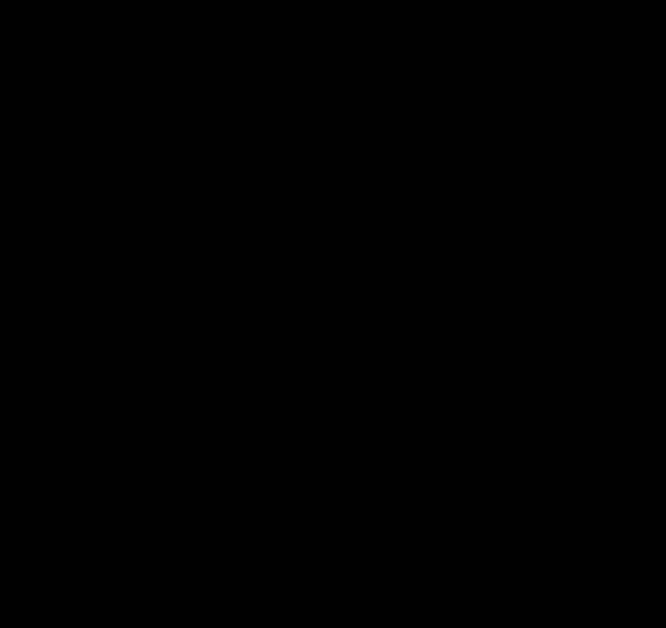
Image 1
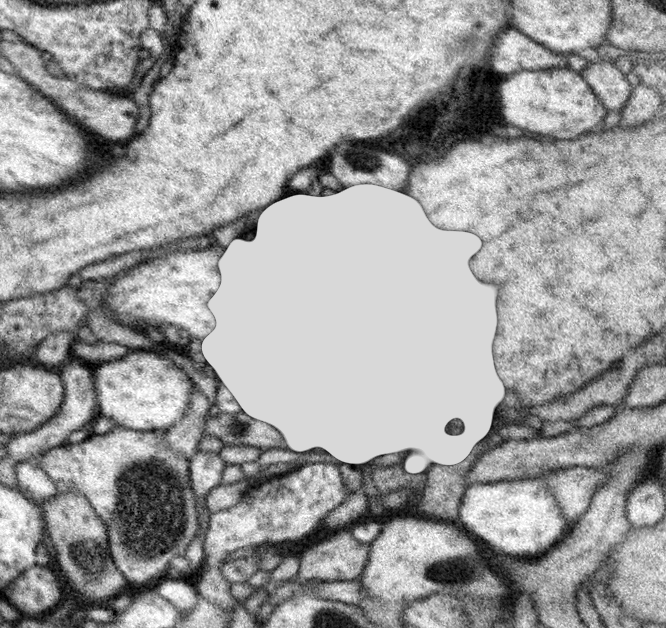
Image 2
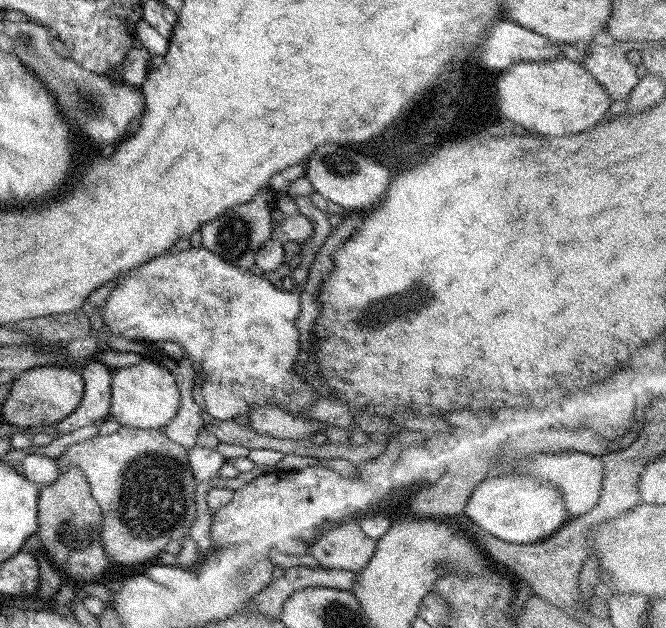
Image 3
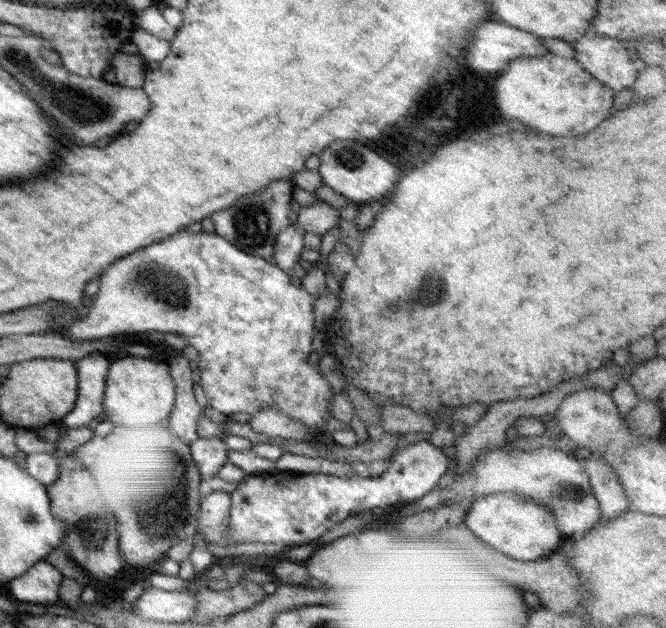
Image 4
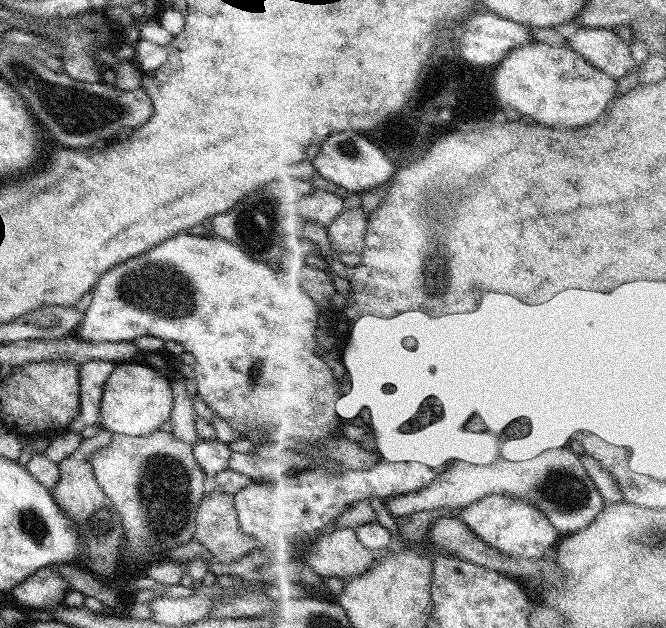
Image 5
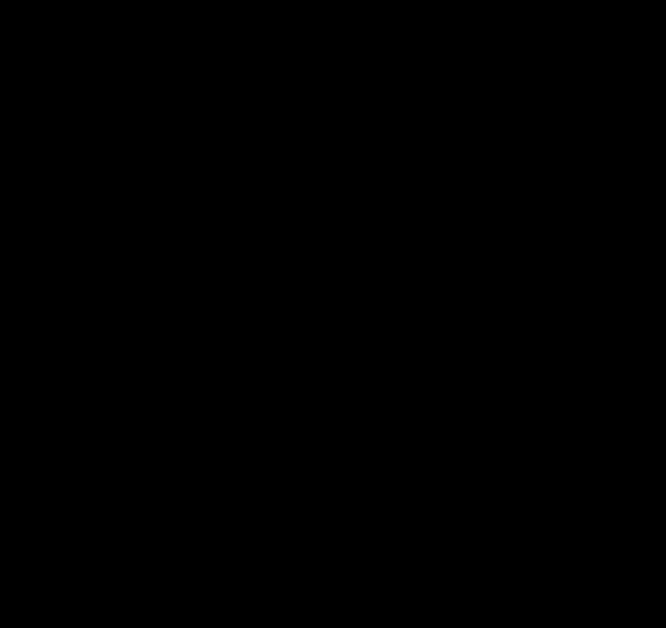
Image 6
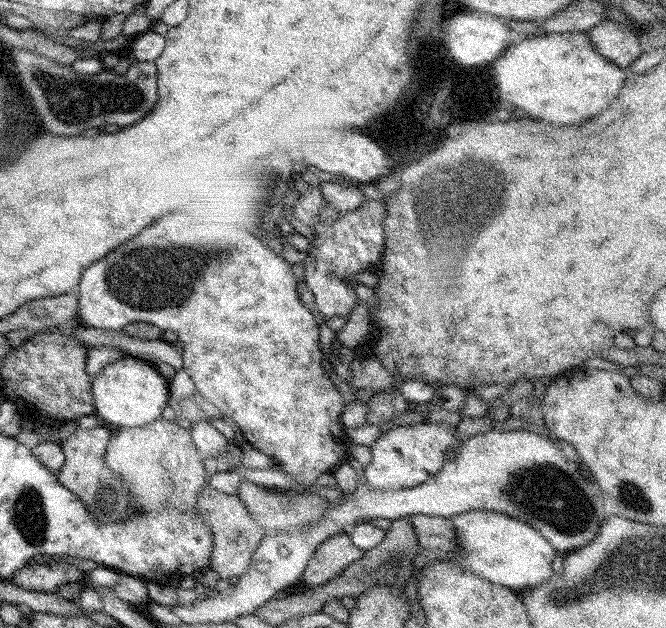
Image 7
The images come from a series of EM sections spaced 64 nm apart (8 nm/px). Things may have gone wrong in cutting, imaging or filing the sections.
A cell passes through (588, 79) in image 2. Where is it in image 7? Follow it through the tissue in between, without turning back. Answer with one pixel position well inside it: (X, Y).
(618, 43)

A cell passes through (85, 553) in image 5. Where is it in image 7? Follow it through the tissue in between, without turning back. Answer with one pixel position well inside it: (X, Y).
(83, 473)

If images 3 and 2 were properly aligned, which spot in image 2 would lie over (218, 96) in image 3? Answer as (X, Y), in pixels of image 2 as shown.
(228, 94)

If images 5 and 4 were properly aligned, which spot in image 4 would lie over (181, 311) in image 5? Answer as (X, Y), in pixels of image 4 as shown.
(181, 305)

